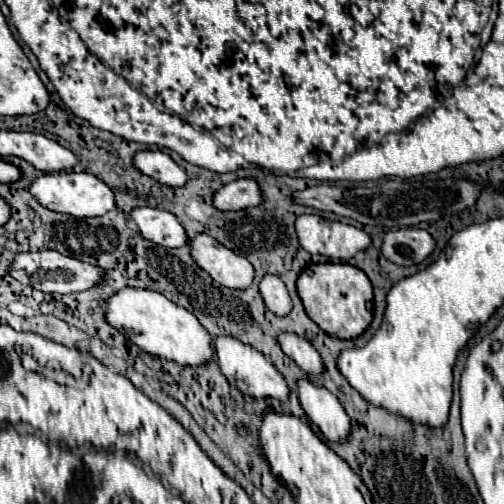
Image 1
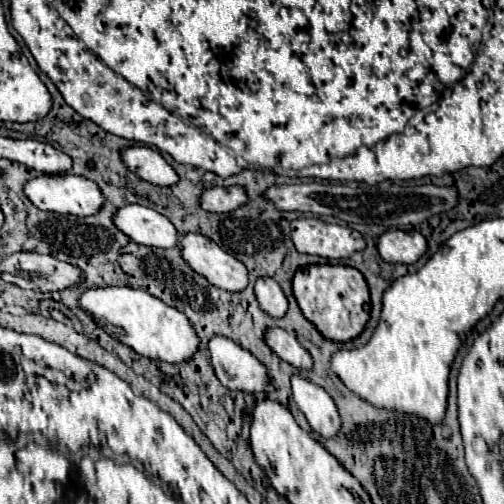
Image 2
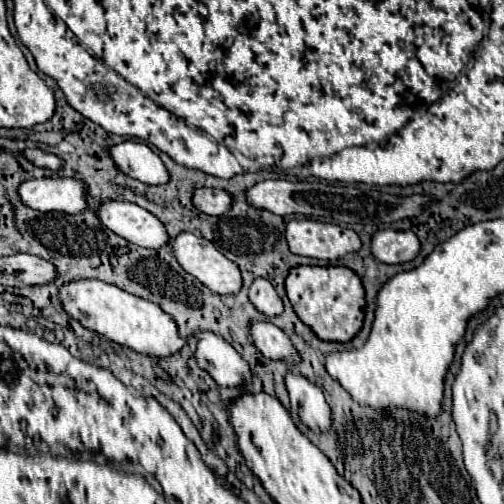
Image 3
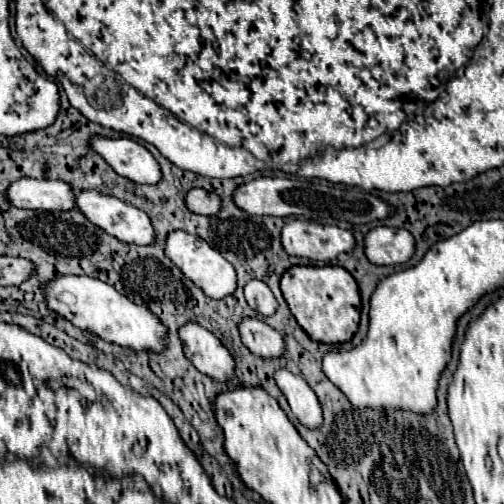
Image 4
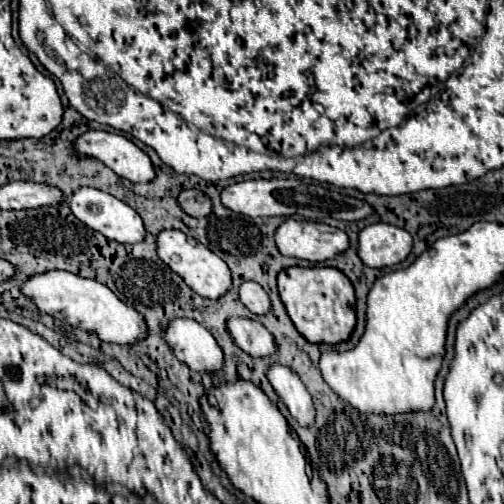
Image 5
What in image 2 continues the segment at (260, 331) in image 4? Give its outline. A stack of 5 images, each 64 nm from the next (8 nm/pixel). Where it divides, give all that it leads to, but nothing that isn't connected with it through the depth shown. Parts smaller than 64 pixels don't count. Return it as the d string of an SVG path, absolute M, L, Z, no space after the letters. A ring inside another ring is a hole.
M266 328L264 332L264 344L282 360L290 362L296 368L310 368L312 358L310 354L298 344L296 336L286 332L284 328Z

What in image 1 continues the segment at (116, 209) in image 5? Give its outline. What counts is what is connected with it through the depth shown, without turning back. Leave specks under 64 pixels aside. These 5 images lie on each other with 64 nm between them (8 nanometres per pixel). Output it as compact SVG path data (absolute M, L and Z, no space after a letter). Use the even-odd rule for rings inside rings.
M134 208L130 212L144 240L164 248L178 248L188 242L188 236L174 214L158 208Z

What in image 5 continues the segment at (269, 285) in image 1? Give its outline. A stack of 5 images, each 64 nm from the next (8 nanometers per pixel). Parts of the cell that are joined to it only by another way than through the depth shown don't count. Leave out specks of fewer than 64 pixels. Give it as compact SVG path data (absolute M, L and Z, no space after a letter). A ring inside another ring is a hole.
M244 282L238 290L240 302L254 314L266 314L270 310L270 298L256 282Z

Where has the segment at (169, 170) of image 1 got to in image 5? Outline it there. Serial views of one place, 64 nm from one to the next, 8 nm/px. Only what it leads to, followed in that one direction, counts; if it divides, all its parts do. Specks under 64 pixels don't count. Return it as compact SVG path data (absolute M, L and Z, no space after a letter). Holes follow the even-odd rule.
M88 130L76 138L74 156L96 158L118 176L132 182L150 182L154 178L150 158L128 138L106 130Z

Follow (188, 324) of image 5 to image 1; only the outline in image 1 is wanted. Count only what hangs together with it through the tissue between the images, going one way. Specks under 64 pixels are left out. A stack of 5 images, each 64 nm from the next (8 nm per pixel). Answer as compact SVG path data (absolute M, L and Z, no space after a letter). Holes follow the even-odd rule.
M218 336L214 340L214 352L216 352L216 358L218 358L220 372L226 376L226 380L228 380L230 386L234 386L242 394L248 394L248 396L254 396L254 398L278 398L278 400L286 400L288 386L286 386L284 378L252 346L246 346L246 344L242 344L240 340L236 340L232 336Z

